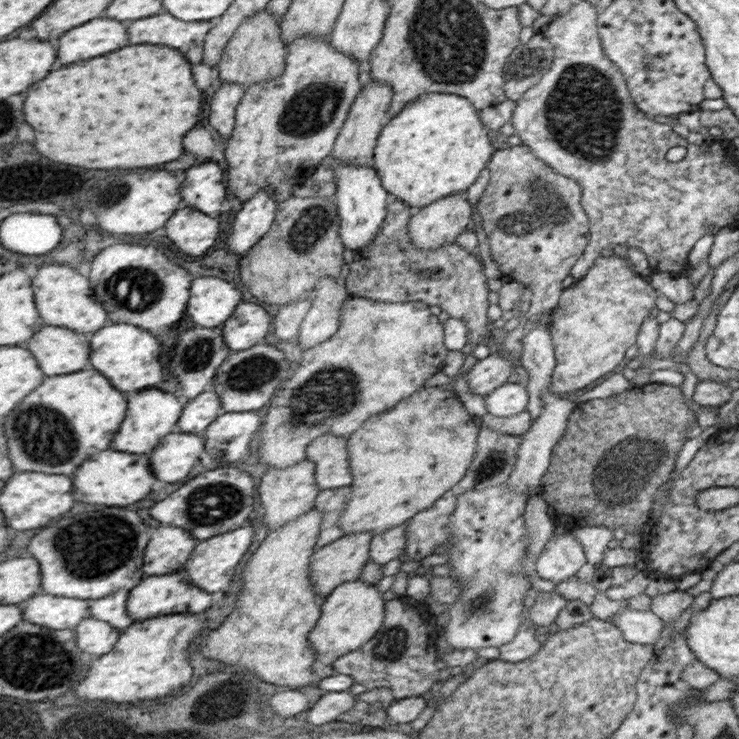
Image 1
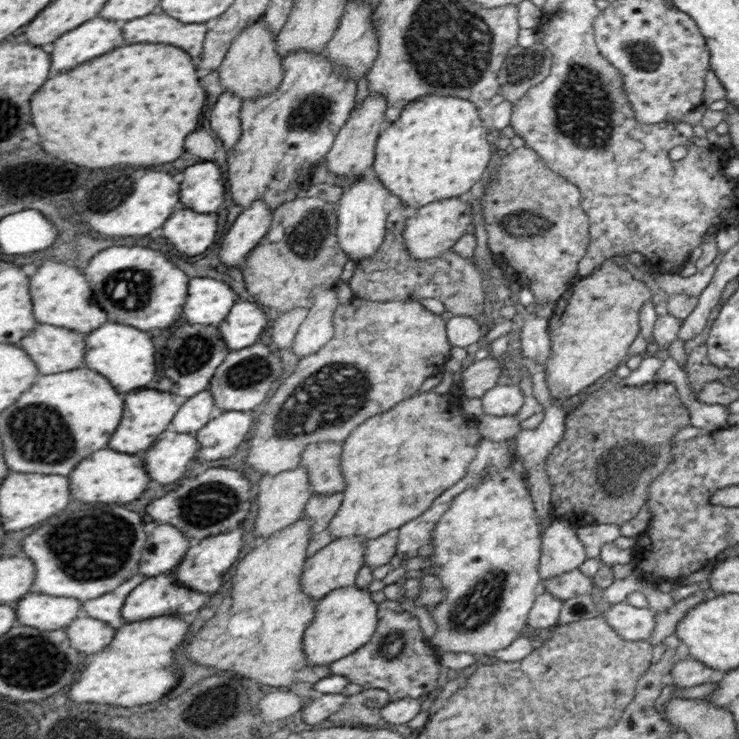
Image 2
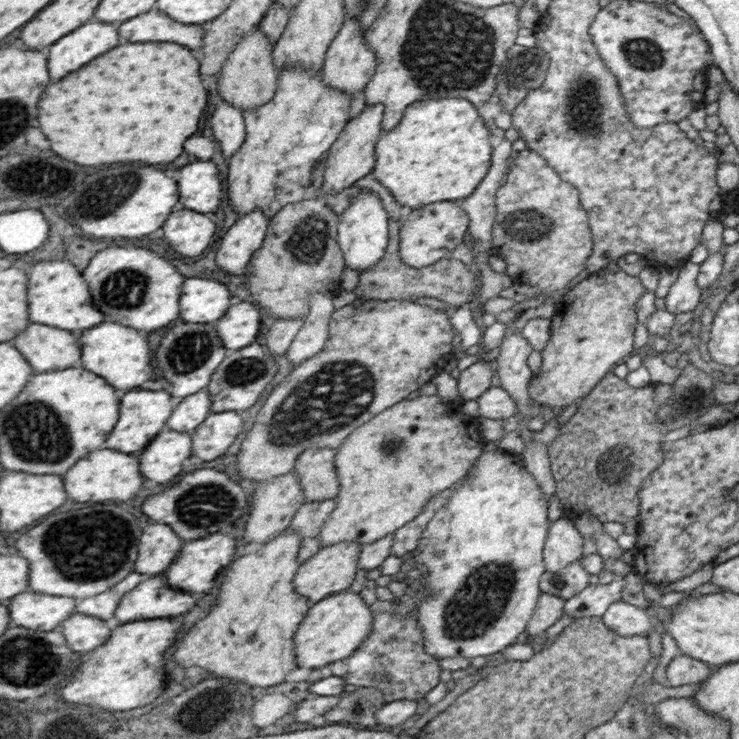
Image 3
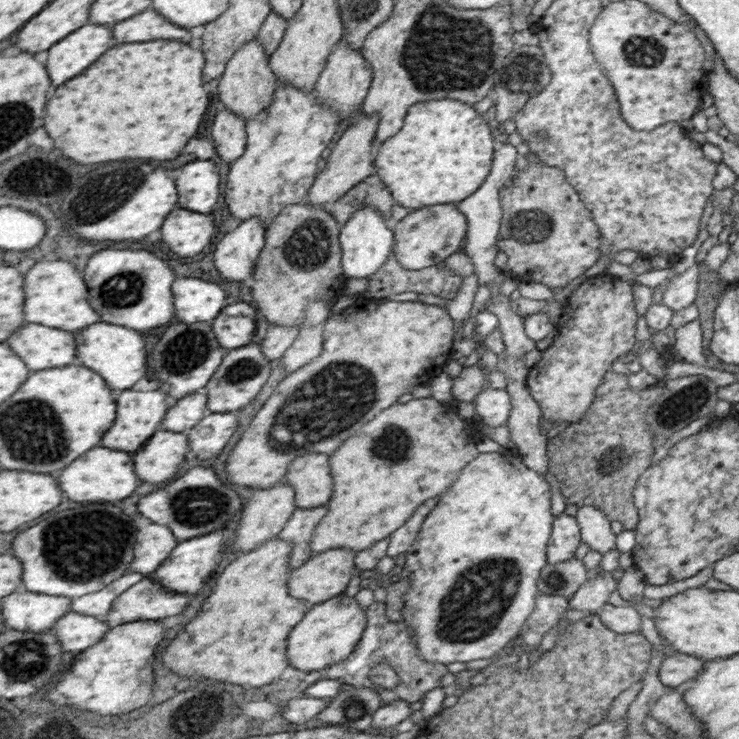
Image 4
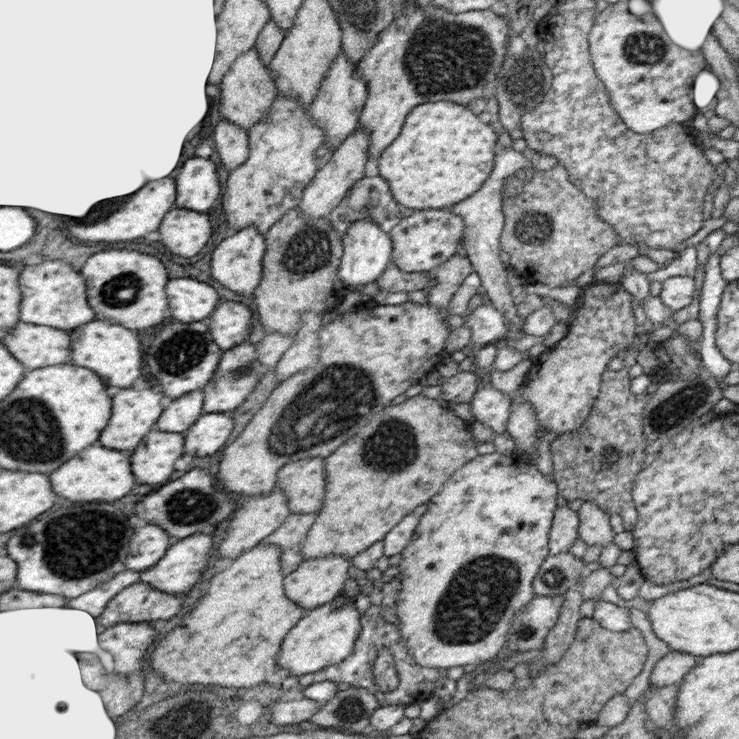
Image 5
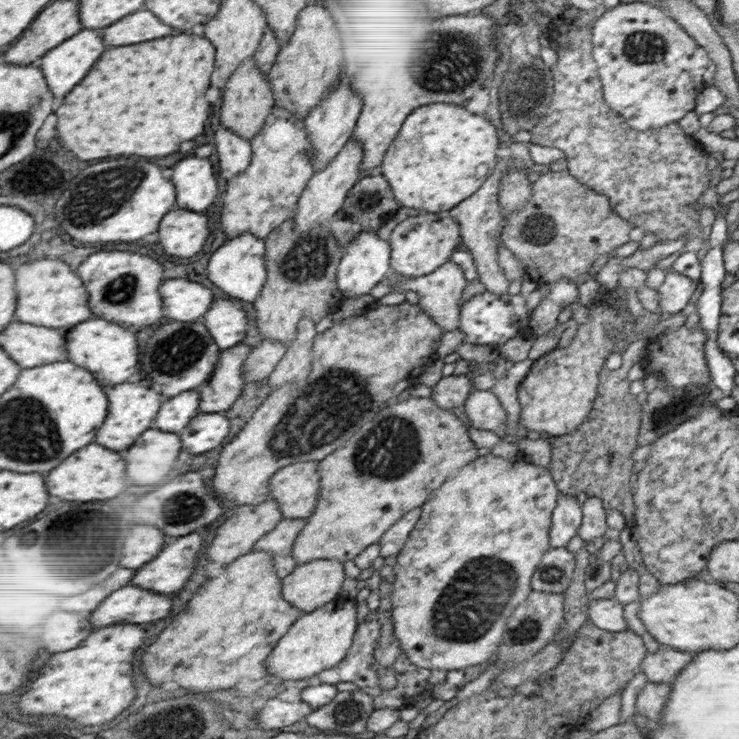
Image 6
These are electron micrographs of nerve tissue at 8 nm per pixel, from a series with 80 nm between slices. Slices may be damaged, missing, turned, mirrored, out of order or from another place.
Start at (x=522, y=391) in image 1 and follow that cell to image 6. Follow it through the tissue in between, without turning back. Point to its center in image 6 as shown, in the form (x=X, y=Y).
(x=485, y=411)

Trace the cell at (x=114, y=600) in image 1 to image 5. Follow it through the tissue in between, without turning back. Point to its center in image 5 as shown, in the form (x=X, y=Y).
(x=94, y=604)

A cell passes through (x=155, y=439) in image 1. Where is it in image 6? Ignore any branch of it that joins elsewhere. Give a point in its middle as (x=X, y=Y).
(x=134, y=408)

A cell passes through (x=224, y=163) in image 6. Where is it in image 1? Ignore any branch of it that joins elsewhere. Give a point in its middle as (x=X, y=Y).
(x=223, y=116)

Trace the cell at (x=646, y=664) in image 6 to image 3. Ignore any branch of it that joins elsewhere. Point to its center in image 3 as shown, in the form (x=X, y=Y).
(x=682, y=670)

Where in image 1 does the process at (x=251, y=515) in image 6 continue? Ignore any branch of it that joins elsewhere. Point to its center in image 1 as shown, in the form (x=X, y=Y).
(x=288, y=494)

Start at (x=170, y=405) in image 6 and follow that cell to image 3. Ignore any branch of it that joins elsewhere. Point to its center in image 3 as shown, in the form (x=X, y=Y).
(x=193, y=412)

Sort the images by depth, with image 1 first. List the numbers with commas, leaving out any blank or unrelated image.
1, 2, 3, 4, 5, 6

